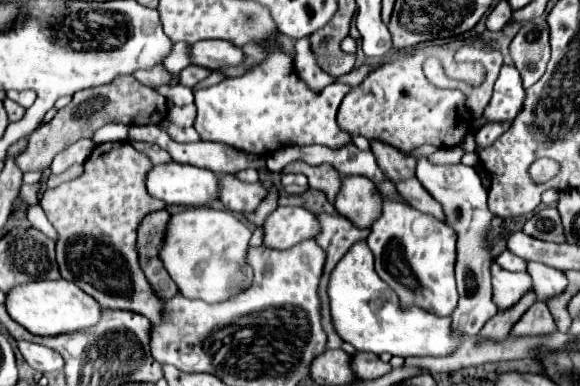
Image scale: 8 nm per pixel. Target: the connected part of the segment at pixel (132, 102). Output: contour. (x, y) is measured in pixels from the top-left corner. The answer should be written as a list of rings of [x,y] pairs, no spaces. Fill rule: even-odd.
[[[118,77],[116,81],[96,87],[78,91],[72,101],[62,107],[50,123],[40,125],[28,141],[28,149],[16,157],[16,165],[20,165],[22,173],[28,171],[44,171],[50,167],[52,159],[68,149],[72,143],[80,139],[92,139],[94,131],[108,125],[108,123],[122,123],[122,125],[158,125],[168,115],[168,101],[156,89],[140,85],[134,77]]]

